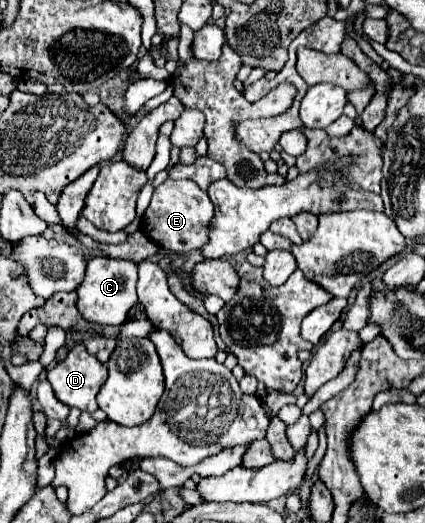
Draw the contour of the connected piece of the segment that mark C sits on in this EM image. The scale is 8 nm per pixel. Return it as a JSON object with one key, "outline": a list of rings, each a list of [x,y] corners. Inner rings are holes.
{"outline":[[[96,256],[88,262],[86,278],[78,286],[78,312],[84,320],[96,322],[102,326],[118,326],[126,322],[128,310],[136,304],[136,264],[130,260]]]}

